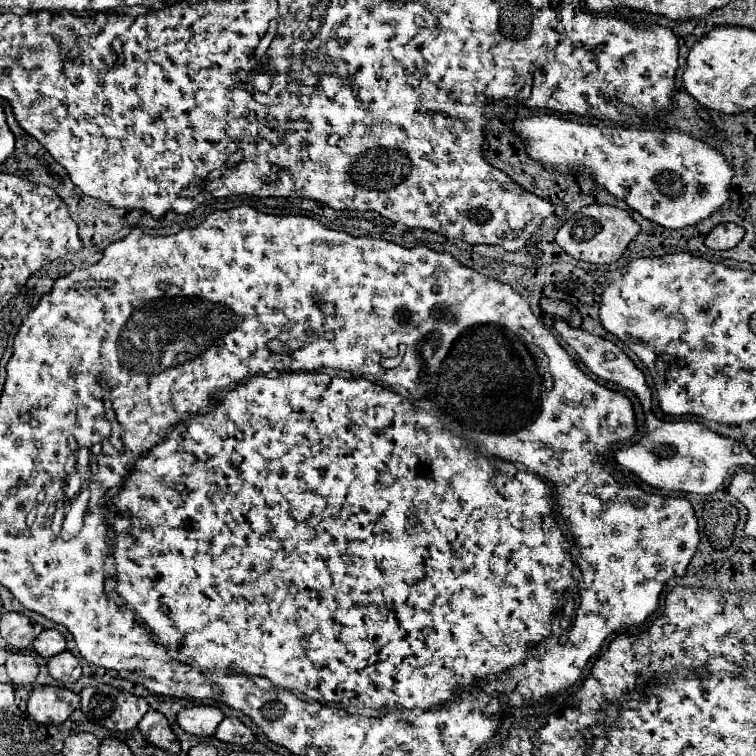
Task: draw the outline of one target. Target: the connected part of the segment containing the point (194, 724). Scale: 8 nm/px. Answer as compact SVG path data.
M188 706L176 716L178 726L194 736L212 736L216 726L222 722L222 712L212 706Z

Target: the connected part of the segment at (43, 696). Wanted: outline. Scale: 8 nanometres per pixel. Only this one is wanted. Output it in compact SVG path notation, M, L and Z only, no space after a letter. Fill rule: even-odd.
M36 686L28 700L28 714L38 724L62 724L78 708L80 696L54 686Z

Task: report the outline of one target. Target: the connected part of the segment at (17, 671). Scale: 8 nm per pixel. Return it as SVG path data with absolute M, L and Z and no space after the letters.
M10 654L6 660L6 672L16 686L32 686L38 676L38 664L32 654Z

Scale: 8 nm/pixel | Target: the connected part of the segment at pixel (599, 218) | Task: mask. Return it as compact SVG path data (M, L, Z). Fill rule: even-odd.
M594 204L572 214L568 222L558 230L556 242L562 250L566 250L576 260L584 260L592 264L612 264L624 254L626 246L632 242L632 238L638 232L640 232L640 226L632 220L632 216L626 210Z

